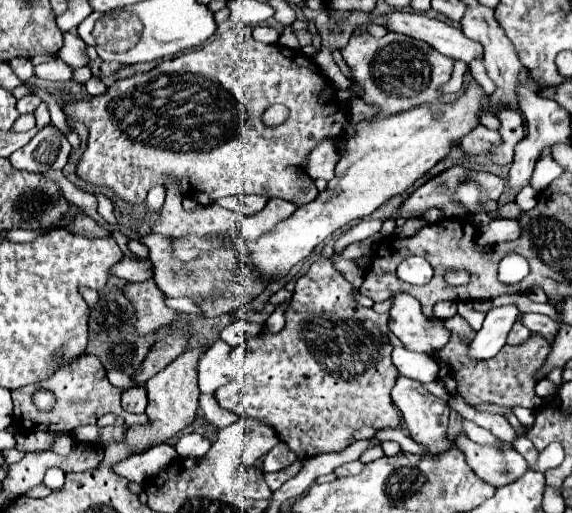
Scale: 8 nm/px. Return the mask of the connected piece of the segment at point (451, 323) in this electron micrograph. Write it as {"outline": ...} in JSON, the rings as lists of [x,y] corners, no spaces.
{"outline":[[[459,315],[451,317],[445,321],[447,329],[451,329],[451,341],[435,355],[441,371],[439,379],[447,383],[447,389],[451,395],[461,395],[465,397],[467,403],[471,405],[481,405],[481,403],[495,403],[503,407],[527,407],[527,409],[539,409],[543,403],[535,395],[535,371],[539,371],[547,359],[547,353],[551,351],[551,345],[543,341],[537,333],[531,333],[529,339],[519,345],[519,347],[503,347],[495,357],[487,361],[473,361],[467,357],[467,345],[461,343],[461,339],[471,339],[475,335],[473,327]]]}

